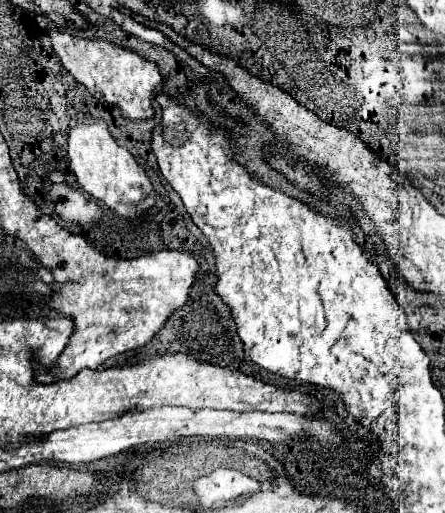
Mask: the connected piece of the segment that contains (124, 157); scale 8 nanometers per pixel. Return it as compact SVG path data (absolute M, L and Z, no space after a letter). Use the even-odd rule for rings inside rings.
M86 121L78 127L70 129L68 133L68 161L70 169L76 175L76 181L80 187L92 195L96 201L102 201L110 209L114 209L124 219L138 219L140 213L152 207L154 203L154 189L152 183L142 169L142 165L136 163L134 155L120 147L112 133L108 131L108 123L98 121Z

